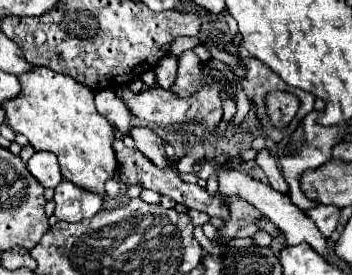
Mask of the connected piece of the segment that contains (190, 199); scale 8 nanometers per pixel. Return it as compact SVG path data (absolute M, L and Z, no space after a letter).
M114 139L114 153L116 153L116 161L118 161L118 171L120 171L120 179L122 179L122 183L126 183L126 185L140 185L142 189L150 189L150 191L156 191L156 193L160 193L160 195L166 195L166 197L170 197L170 199L174 199L176 203L186 203L188 205L188 209L196 209L196 211L202 211L202 213L206 213L206 215L210 215L210 217L224 217L224 215L228 215L228 209L224 207L224 197L222 195L214 195L214 197L210 197L208 193L206 193L206 189L204 187L200 187L198 183L196 185L188 185L188 183L184 183L182 179L180 179L180 175L174 171L174 169L166 169L166 171L162 171L160 167L154 167L148 159L144 159L144 155L140 155L140 151L136 151L136 149L128 149L124 143L122 143L122 139Z

